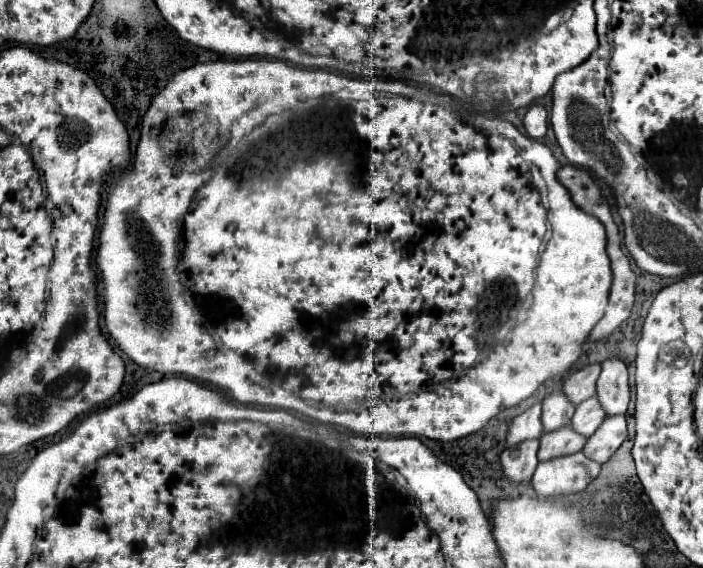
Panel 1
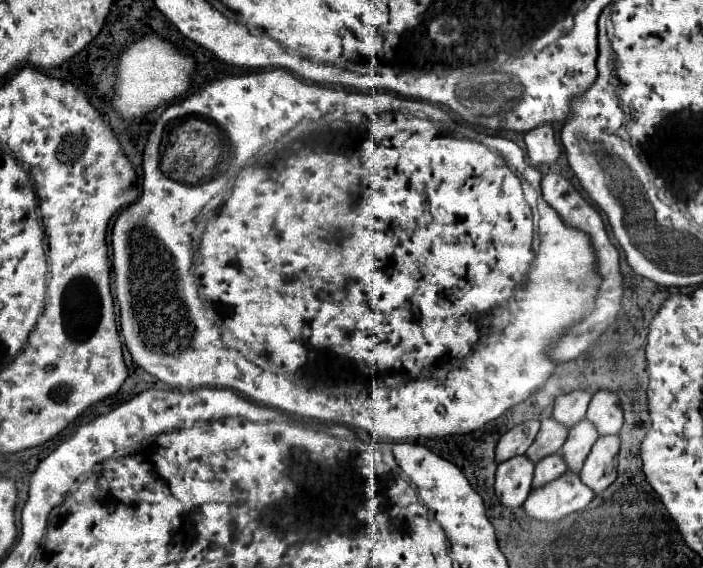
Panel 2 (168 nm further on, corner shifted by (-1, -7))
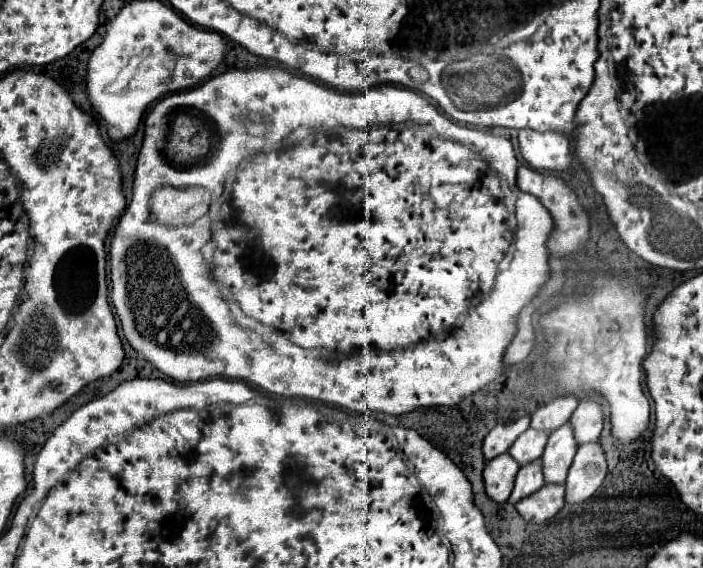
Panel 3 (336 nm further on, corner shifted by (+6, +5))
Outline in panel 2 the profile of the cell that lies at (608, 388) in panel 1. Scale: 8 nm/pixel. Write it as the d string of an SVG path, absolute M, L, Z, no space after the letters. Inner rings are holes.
M599 390L591 398L585 418L597 428L599 436L619 434L623 426L623 410L619 406L619 400L613 392L607 390Z

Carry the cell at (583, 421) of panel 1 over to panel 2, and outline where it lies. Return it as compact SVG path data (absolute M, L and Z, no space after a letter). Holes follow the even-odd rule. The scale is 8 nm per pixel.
M581 420L573 430L569 430L567 442L561 448L561 454L569 472L579 472L583 468L583 462L589 456L591 446L595 444L597 438L599 436L595 428L591 428L591 424L587 424L585 420Z

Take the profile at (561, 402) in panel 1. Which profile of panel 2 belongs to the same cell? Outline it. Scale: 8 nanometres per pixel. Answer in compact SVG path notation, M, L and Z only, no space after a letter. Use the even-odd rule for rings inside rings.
M547 418L541 422L541 430L539 430L535 442L525 452L525 456L535 464L535 462L543 460L545 456L559 452L565 440L567 440L567 428L557 424L553 418Z

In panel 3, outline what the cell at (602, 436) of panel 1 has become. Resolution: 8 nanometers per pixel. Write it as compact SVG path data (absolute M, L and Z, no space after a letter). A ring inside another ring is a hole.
M600 442L582 444L566 478L566 502L578 504L588 500L606 476L606 454Z

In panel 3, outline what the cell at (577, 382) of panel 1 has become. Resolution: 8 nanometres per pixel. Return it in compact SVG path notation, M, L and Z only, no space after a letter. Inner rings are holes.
M574 394L556 396L532 414L532 424L530 426L538 428L538 430L552 432L552 430L560 428L562 424L566 424L570 420L576 406L578 406L578 398Z

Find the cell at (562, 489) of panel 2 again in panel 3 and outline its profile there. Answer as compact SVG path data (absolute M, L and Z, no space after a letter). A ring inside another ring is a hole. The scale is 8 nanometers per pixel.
M544 484L534 496L526 496L516 504L524 520L544 522L558 514L564 506L564 484Z

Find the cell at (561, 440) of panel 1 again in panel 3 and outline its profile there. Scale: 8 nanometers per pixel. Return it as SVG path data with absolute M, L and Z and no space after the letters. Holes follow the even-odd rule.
M534 460L532 464L524 464L518 470L516 484L514 484L514 490L512 490L512 496L510 496L508 502L516 504L524 496L534 494L540 486L544 486L544 474L542 474L542 468L540 468L540 460Z

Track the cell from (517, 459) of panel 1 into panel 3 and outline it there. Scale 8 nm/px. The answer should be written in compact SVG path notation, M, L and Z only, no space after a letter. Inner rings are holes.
M508 452L488 460L488 464L484 468L486 494L498 504L508 502L508 496L512 494L514 478L516 478L518 470L520 470L520 466L516 464L516 460L512 460L512 456Z

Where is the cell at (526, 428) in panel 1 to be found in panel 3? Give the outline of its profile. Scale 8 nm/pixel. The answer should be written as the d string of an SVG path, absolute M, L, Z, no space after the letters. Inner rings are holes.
M520 416L518 420L506 422L506 424L496 424L484 438L482 452L486 460L492 460L494 456L504 454L528 426L530 426L530 416Z

